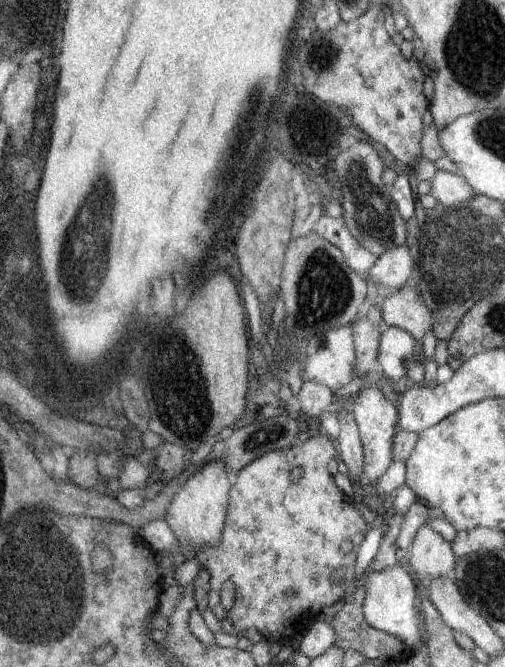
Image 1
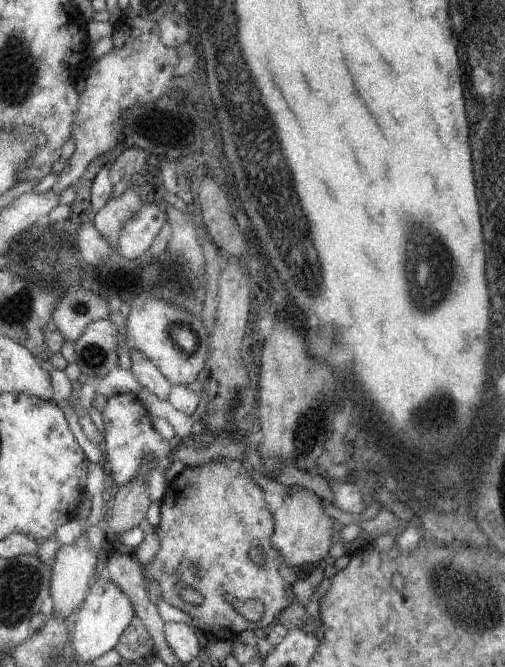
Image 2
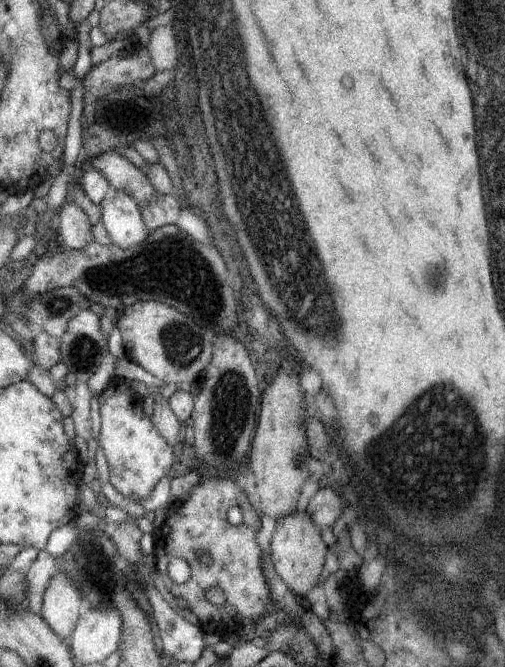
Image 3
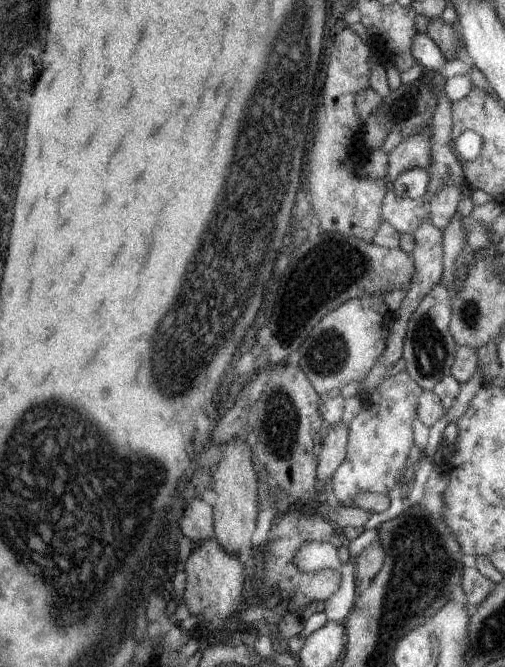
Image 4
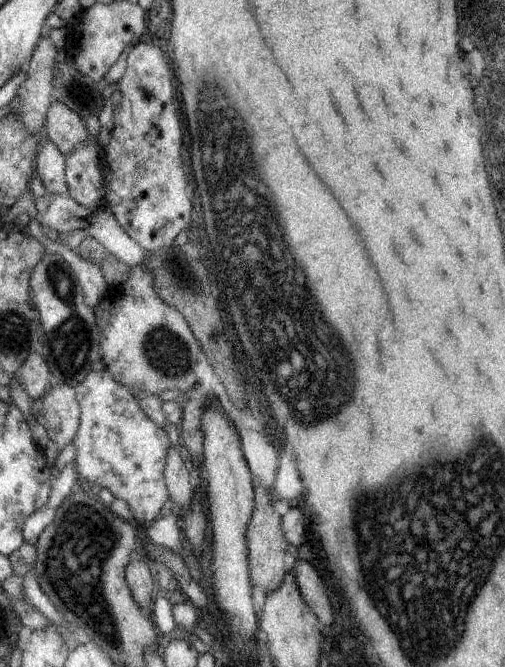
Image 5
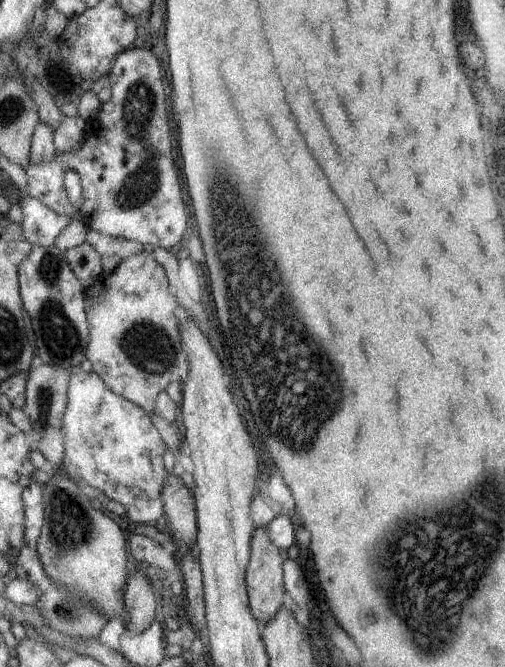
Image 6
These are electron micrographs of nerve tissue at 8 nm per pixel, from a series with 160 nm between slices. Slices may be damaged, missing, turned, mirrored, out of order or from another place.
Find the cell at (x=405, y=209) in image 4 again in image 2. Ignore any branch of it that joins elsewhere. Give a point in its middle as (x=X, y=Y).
(x=138, y=235)

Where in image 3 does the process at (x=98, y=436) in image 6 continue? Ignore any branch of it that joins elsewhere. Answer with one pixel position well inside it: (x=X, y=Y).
(x=139, y=457)

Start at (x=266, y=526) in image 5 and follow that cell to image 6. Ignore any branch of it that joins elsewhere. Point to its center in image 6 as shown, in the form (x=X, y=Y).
(x=264, y=572)

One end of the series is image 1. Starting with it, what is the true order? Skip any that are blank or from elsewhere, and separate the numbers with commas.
1, 2, 3, 4, 5, 6

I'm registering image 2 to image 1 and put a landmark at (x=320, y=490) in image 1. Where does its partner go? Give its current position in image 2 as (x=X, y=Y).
(x=184, y=490)

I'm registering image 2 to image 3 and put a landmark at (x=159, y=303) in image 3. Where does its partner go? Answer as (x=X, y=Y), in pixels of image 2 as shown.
(x=159, y=303)

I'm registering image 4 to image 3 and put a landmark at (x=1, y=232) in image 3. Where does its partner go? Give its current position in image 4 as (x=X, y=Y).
(x=503, y=232)

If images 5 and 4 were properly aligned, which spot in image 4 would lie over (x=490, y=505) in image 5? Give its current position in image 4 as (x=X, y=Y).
(x=14, y=505)

